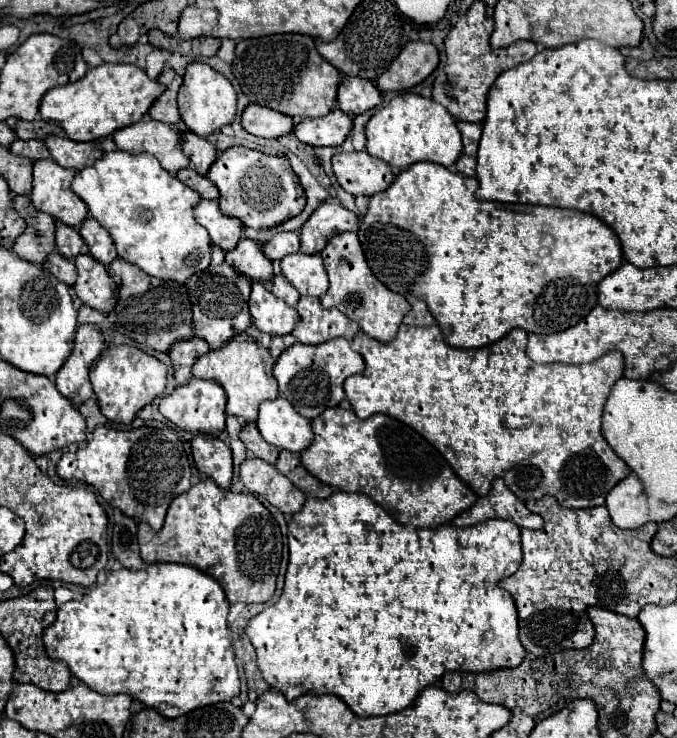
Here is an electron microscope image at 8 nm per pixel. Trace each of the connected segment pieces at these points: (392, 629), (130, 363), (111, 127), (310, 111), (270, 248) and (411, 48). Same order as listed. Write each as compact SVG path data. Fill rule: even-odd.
M336 490L328 498L308 498L300 512L292 514L288 522L288 546L290 546L290 564L286 570L286 584L280 600L274 606L268 606L252 620L248 620L246 634L256 648L258 668L268 684L282 692L288 702L304 696L304 694L336 694L340 696L354 714L358 716L384 716L392 712L400 712L410 706L416 696L444 672L462 670L462 672L486 672L498 668L514 668L524 660L526 650L518 640L518 612L512 596L498 586L502 578L514 574L520 566L520 528L510 520L486 520L470 528L456 526L438 526L436 528L416 529L406 528L398 524L386 510L382 510L374 500L364 494L348 494Z
M114 346L106 348L96 360L96 366L90 370L90 382L98 398L102 414L120 424L130 424L138 410L150 404L156 396L164 392L166 386L166 366L150 356L148 352L134 346Z
M102 64L98 68L90 68L78 82L56 86L46 92L40 104L40 116L42 120L58 122L68 138L92 142L142 120L162 92L164 88L158 80L152 80L134 64Z
M274 34L256 40L240 40L236 44L236 60L232 68L242 92L252 104L298 118L326 116L336 106L340 72L322 60L312 36Z
M280 232L278 236L272 236L262 250L270 260L282 260L284 256L300 250L300 238L296 232Z
M414 40L402 48L398 60L390 64L382 76L378 76L376 86L380 90L408 90L428 78L438 66L438 50L432 42Z

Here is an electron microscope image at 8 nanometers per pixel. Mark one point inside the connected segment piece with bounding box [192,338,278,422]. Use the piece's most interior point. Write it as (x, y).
(242, 367)

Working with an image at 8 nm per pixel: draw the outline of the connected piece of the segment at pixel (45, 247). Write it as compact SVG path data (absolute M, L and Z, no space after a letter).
M14 196L12 202L14 202L14 208L20 212L20 216L28 224L26 232L22 236L18 236L12 250L24 260L42 264L46 260L46 256L56 248L54 218L46 212L36 210L28 196Z

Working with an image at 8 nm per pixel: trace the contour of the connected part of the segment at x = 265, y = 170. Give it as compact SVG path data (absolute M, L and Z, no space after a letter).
M232 146L224 150L210 166L208 178L220 190L220 210L226 216L240 218L244 226L256 230L278 226L284 220L300 214L306 206L304 188L300 186L288 158L284 156L268 156L244 146Z

